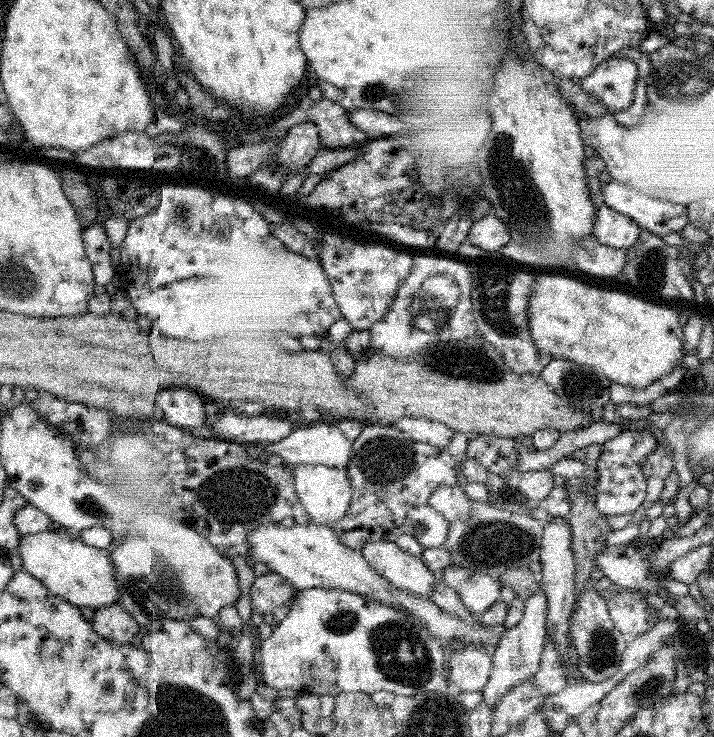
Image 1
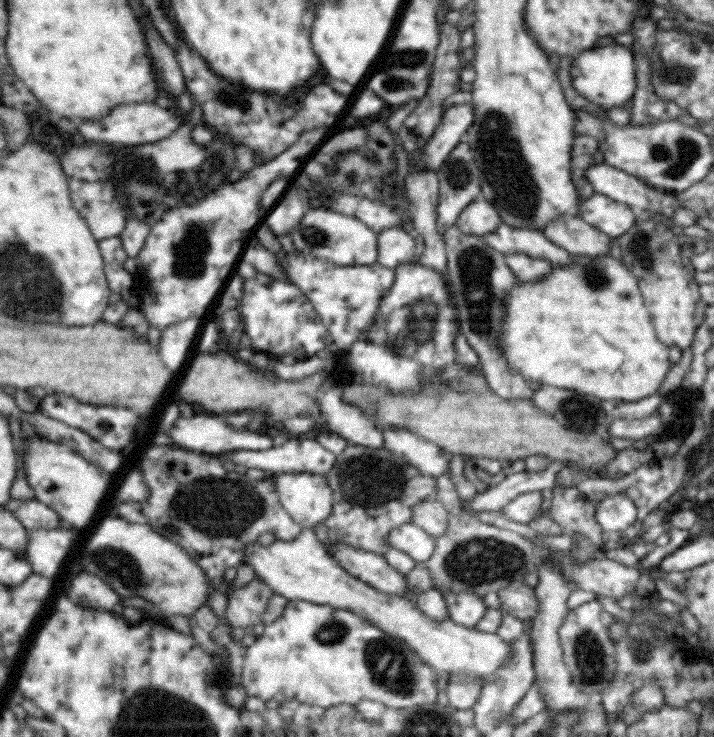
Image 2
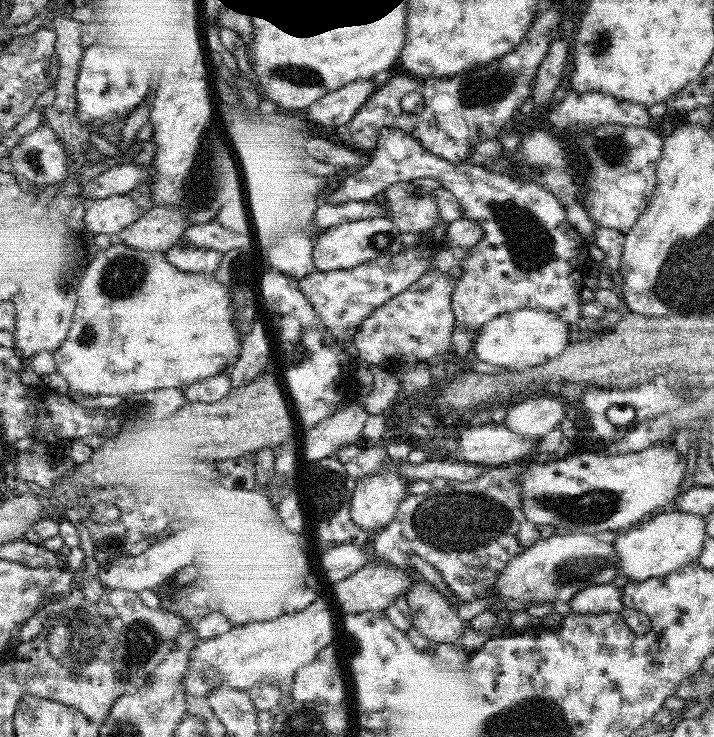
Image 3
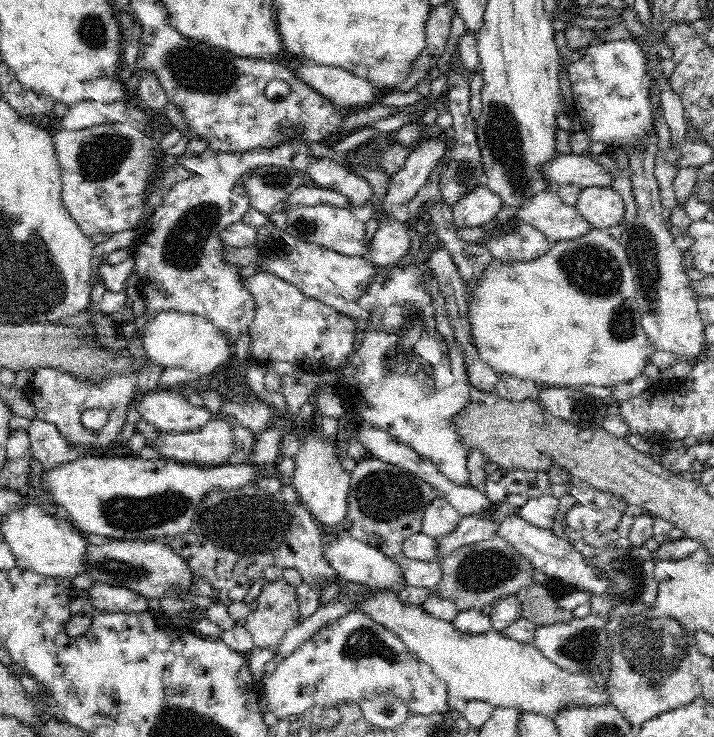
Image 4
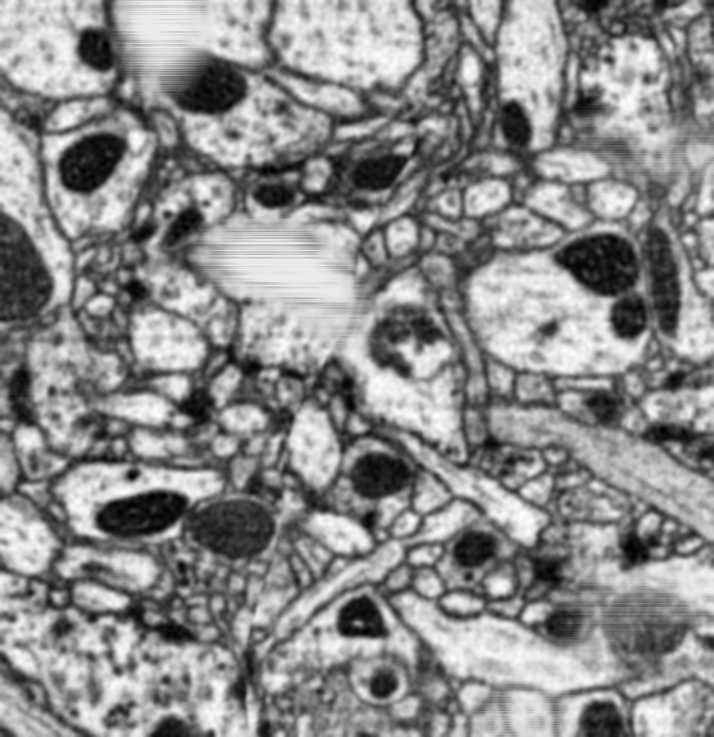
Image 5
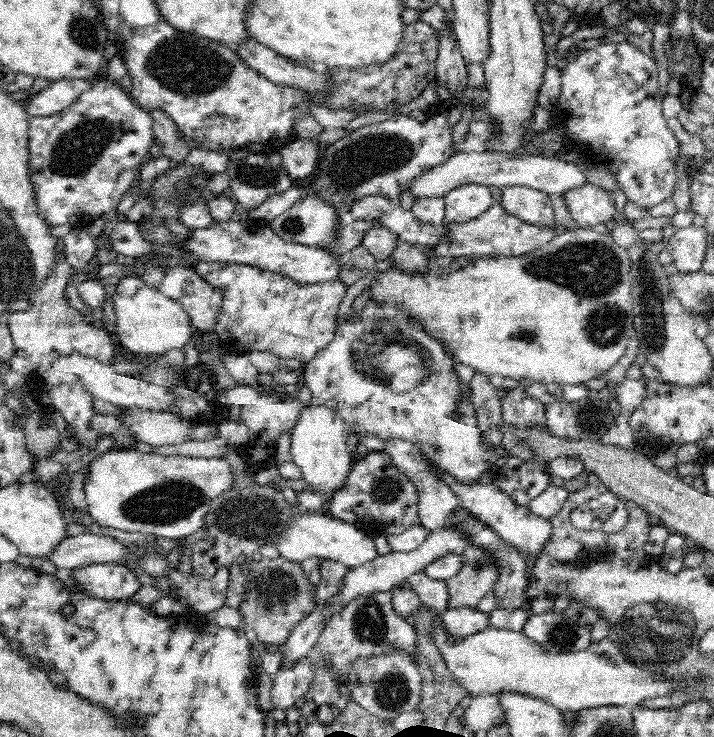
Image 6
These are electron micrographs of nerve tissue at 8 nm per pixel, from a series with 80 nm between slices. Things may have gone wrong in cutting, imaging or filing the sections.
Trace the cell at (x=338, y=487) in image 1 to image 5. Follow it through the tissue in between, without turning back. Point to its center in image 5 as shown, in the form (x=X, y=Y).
(x=316, y=452)

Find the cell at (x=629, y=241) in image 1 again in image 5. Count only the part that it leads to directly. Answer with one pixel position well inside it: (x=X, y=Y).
(x=607, y=199)

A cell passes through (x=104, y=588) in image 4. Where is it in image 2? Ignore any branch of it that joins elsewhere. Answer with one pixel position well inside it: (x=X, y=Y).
(x=87, y=589)

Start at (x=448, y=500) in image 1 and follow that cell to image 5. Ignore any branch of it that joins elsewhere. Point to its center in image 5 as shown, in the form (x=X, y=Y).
(x=430, y=495)

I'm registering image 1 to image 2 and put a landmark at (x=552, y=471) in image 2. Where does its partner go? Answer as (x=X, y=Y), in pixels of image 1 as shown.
(x=560, y=449)

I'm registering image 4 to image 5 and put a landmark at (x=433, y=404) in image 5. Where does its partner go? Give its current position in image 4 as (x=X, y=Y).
(x=439, y=424)

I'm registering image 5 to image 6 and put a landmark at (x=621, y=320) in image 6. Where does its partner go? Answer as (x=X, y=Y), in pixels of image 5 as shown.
(x=637, y=310)

